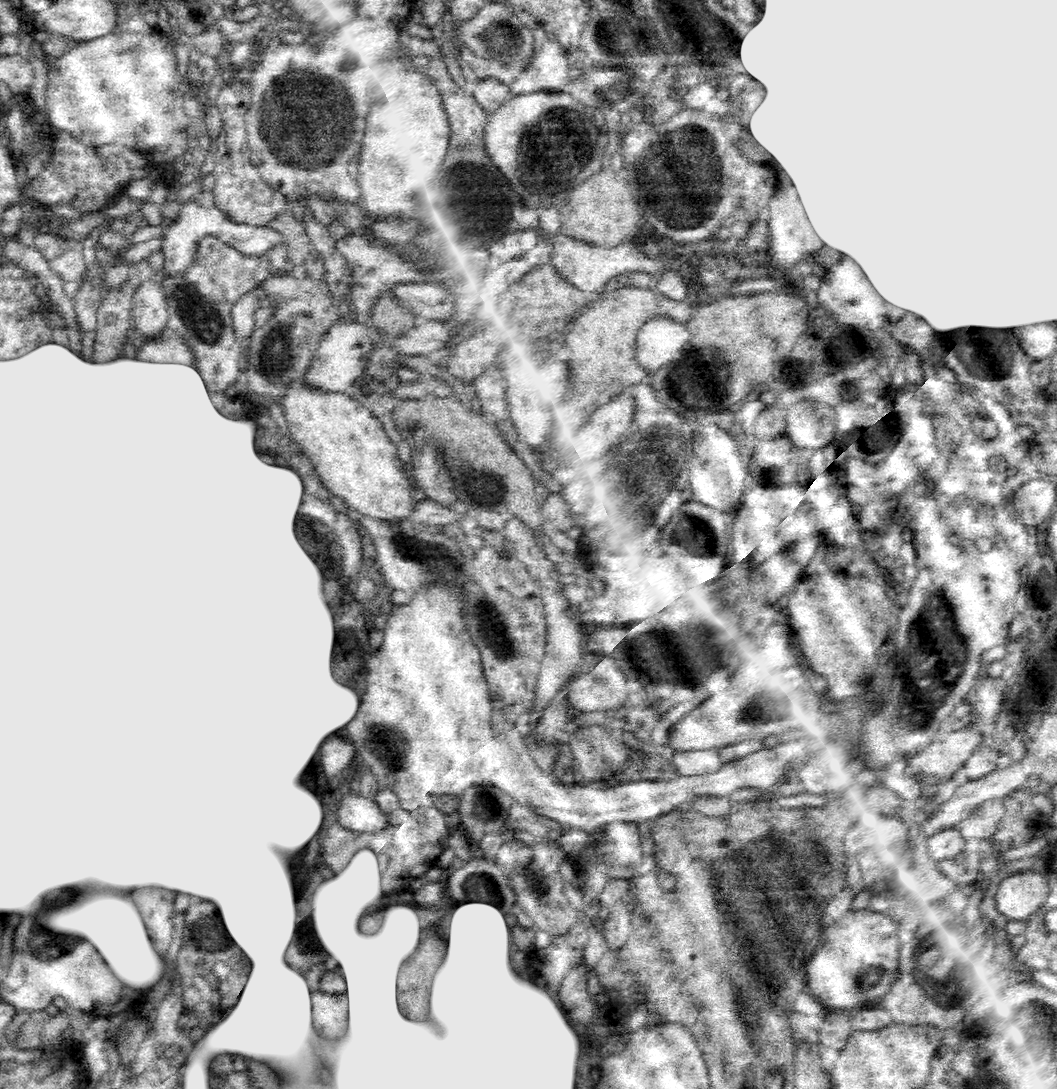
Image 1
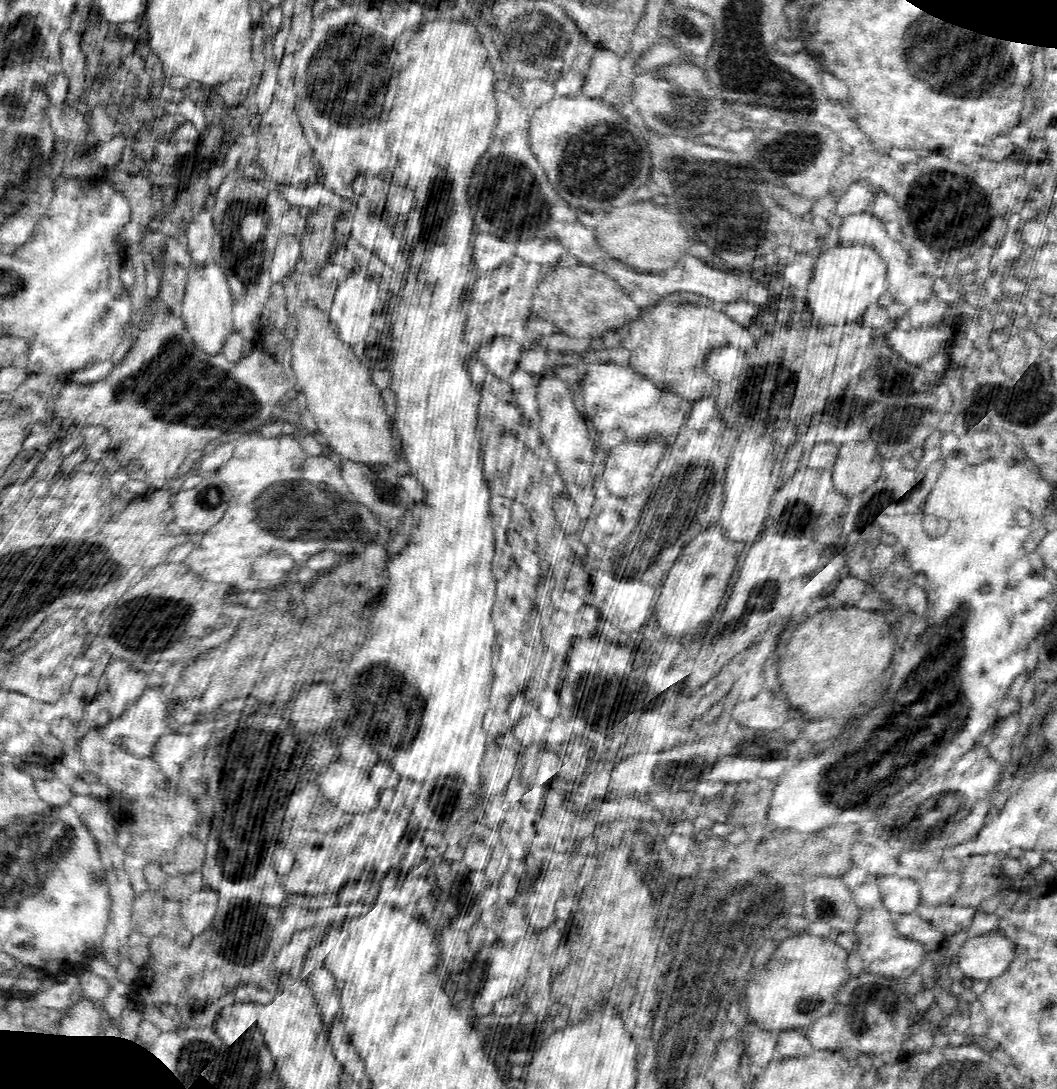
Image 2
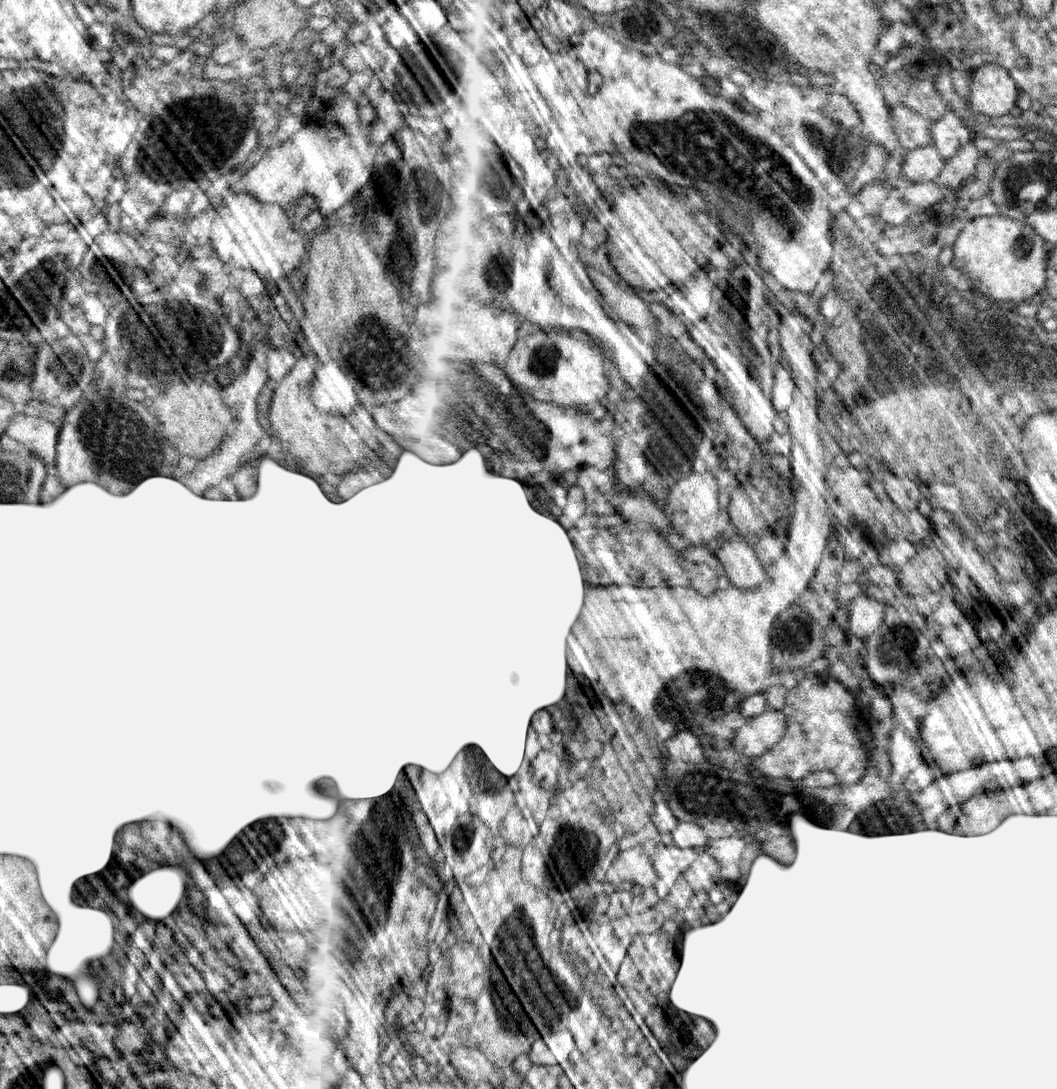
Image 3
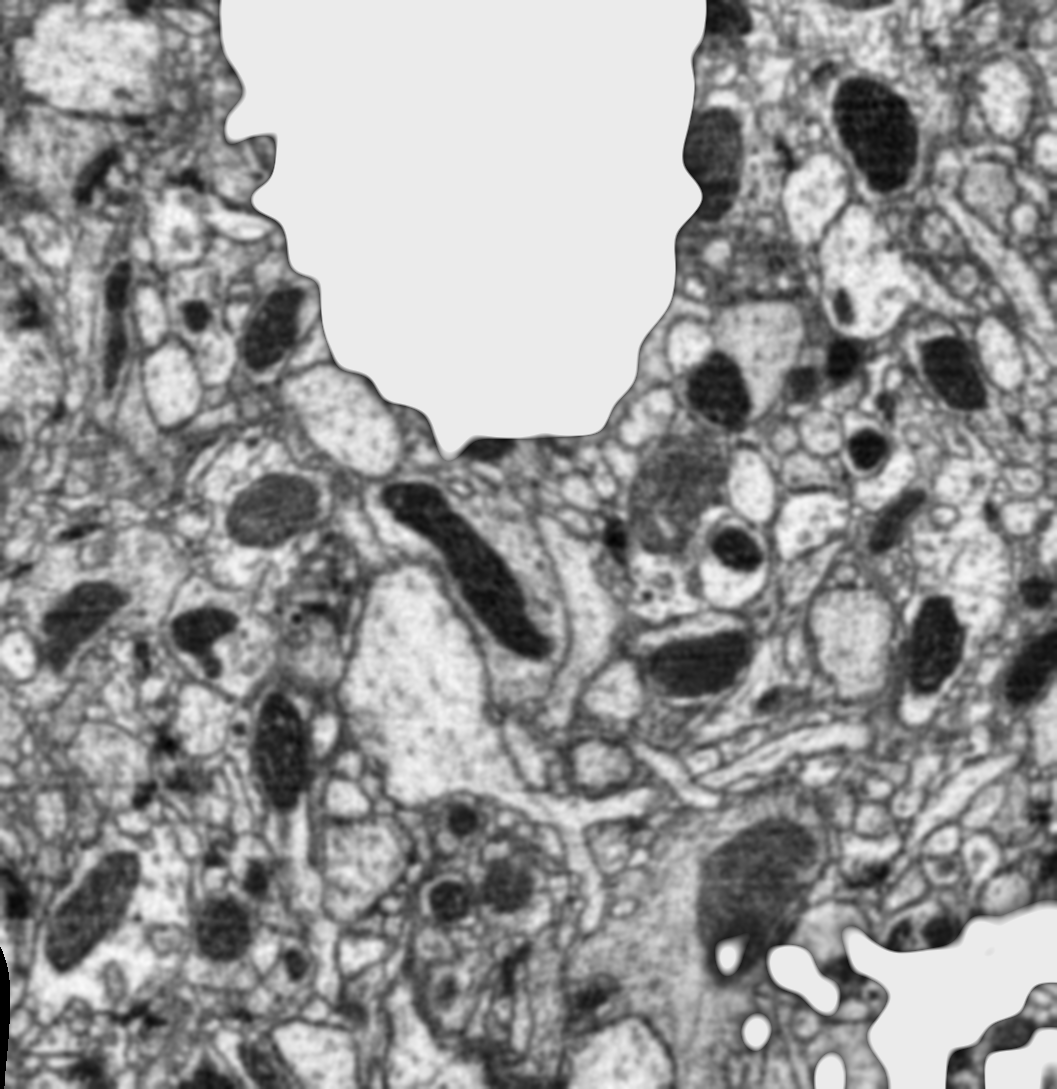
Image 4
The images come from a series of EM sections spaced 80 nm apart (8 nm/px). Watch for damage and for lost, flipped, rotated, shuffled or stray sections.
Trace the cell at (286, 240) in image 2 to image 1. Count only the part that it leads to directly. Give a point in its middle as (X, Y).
(243, 316)

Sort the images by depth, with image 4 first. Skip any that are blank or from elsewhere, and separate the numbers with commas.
4, 1, 3, 2

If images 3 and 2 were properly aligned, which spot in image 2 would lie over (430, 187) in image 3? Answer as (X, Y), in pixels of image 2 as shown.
(895, 430)

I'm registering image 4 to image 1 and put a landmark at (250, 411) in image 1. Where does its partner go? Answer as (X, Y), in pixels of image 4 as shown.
(245, 391)

